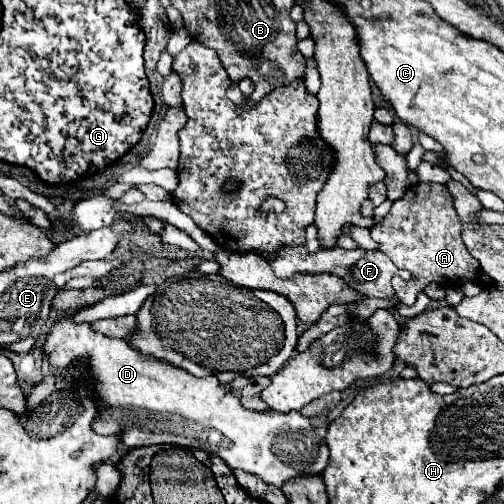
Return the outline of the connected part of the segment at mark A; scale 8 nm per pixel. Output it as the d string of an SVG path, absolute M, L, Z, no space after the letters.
M417 183L391 205L391 211L381 223L371 229L371 237L377 241L377 249L383 251L399 269L411 273L407 291L423 291L429 283L437 283L445 289L461 287L467 281L477 279L479 263L473 259L461 239L461 219L453 205L453 195L439 183Z

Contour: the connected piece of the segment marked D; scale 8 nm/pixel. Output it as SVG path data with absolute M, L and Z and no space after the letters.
M61 319L51 335L47 337L43 351L51 359L51 367L61 373L71 367L77 359L89 357L89 369L95 377L97 391L97 407L99 417L95 423L95 431L99 435L111 435L123 431L121 445L125 449L137 449L145 445L179 445L189 449L201 449L209 455L221 457L231 469L243 469L265 483L281 487L287 479L297 475L317 475L323 473L329 461L329 449L325 445L327 417L325 419L305 419L299 411L293 413L277 413L277 411L249 411L241 407L237 395L229 393L229 385L221 385L215 375L197 379L183 369L157 361L153 357L141 355L129 347L125 339L105 337L89 329L89 323L75 325L73 319Z

